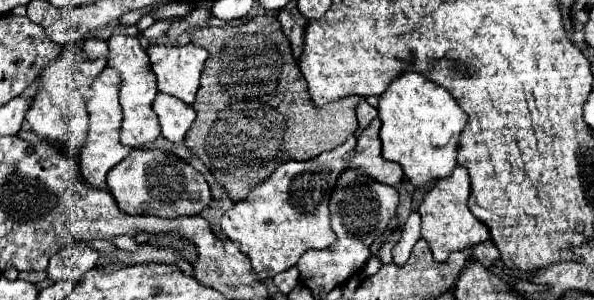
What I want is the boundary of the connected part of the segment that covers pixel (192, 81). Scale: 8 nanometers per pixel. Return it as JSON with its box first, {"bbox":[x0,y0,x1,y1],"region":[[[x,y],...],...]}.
{"bbox":[147,44,209,104],"region":[[[151,44],[147,48],[149,66],[157,78],[157,90],[193,104],[199,90],[203,64],[209,56],[207,50],[195,44],[163,46]]]}

